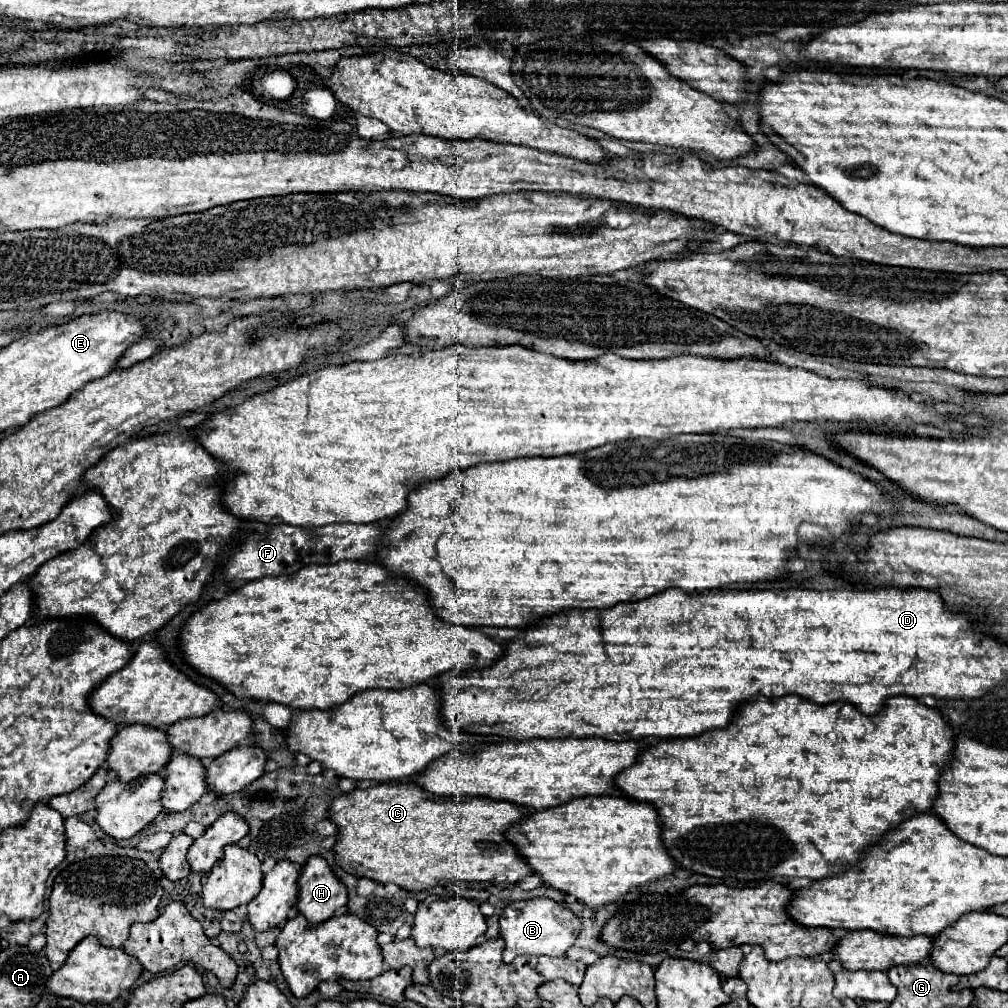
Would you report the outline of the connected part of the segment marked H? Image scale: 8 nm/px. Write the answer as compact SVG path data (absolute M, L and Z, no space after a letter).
M320 855L306 861L298 885L300 895L296 907L312 925L330 919L348 901L346 885L334 875L328 861Z

